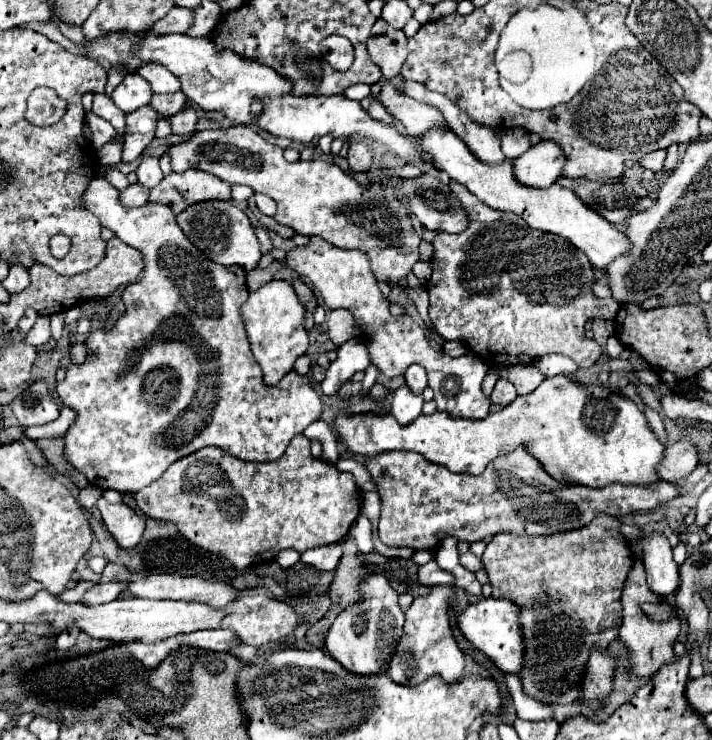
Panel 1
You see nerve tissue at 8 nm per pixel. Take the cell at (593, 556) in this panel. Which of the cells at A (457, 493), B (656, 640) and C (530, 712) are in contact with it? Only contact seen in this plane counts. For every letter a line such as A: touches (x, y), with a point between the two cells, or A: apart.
A: touches (555, 532)
B: touches (621, 594)
C: touches (538, 700)

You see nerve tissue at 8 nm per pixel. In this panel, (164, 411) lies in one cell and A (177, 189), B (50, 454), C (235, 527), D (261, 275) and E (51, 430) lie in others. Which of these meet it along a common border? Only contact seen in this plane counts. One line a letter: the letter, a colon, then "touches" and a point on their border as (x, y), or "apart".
A: touches (165, 205)
B: touches (65, 458)
C: touches (226, 452)
D: touches (246, 283)
E: touches (72, 417)

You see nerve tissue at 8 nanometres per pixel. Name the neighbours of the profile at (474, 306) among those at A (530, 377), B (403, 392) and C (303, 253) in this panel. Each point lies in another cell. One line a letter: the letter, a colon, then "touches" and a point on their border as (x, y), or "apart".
A: touches (514, 363)
B: apart
C: touches (481, 357)

